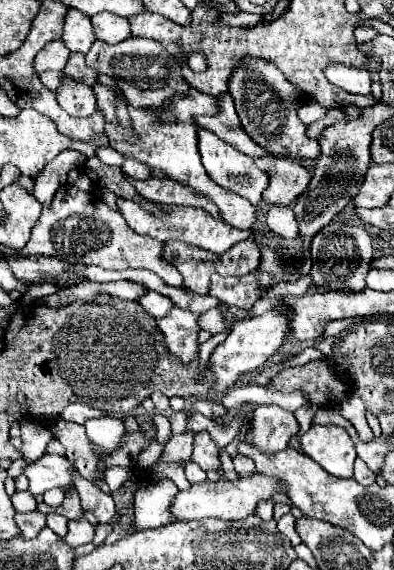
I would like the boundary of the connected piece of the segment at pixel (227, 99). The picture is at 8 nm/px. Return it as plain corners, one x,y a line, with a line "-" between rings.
230,93
218,97
218,103
220,103
220,111
218,115
214,117
198,117
198,125
202,129
208,129
212,133
216,133
220,139
228,141
232,147
236,147
238,151
250,155
250,157
268,157
270,153
266,153
262,147
258,147
244,131
242,131
242,125
238,121
238,115
234,111
234,105
232,105
232,97

